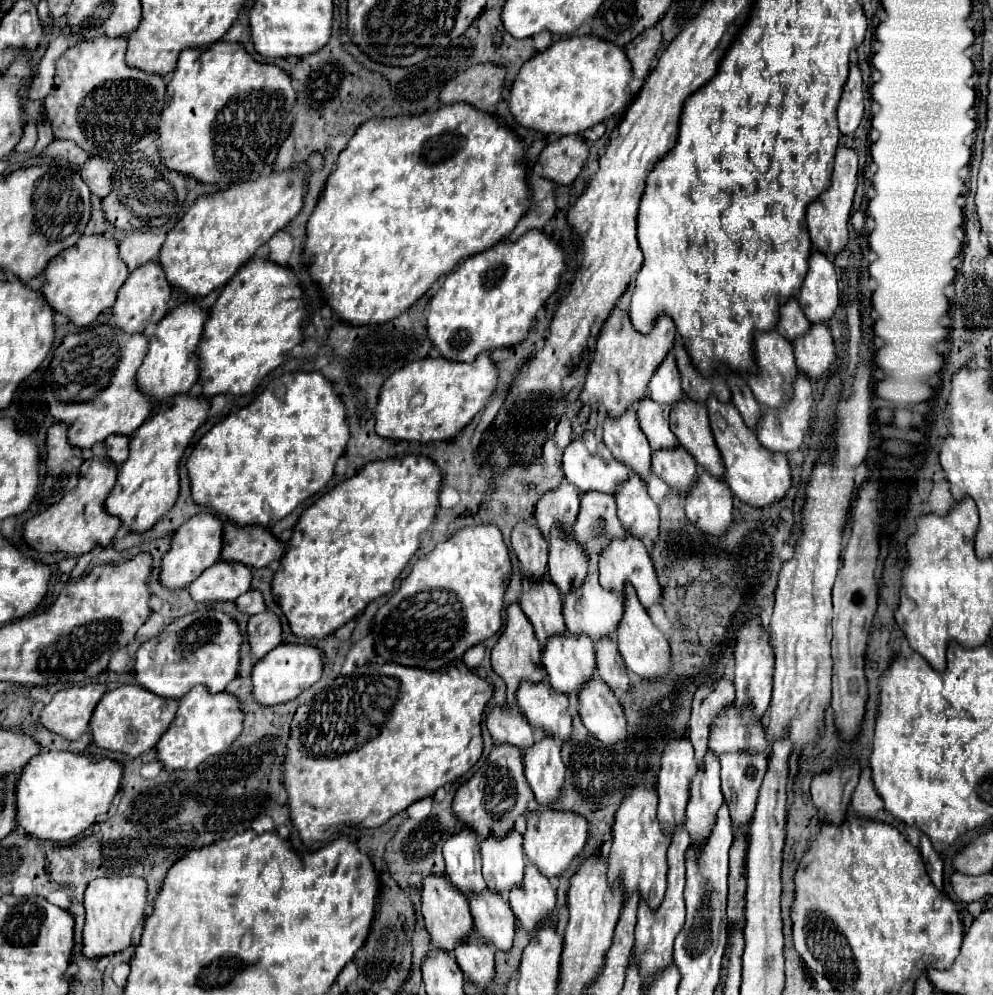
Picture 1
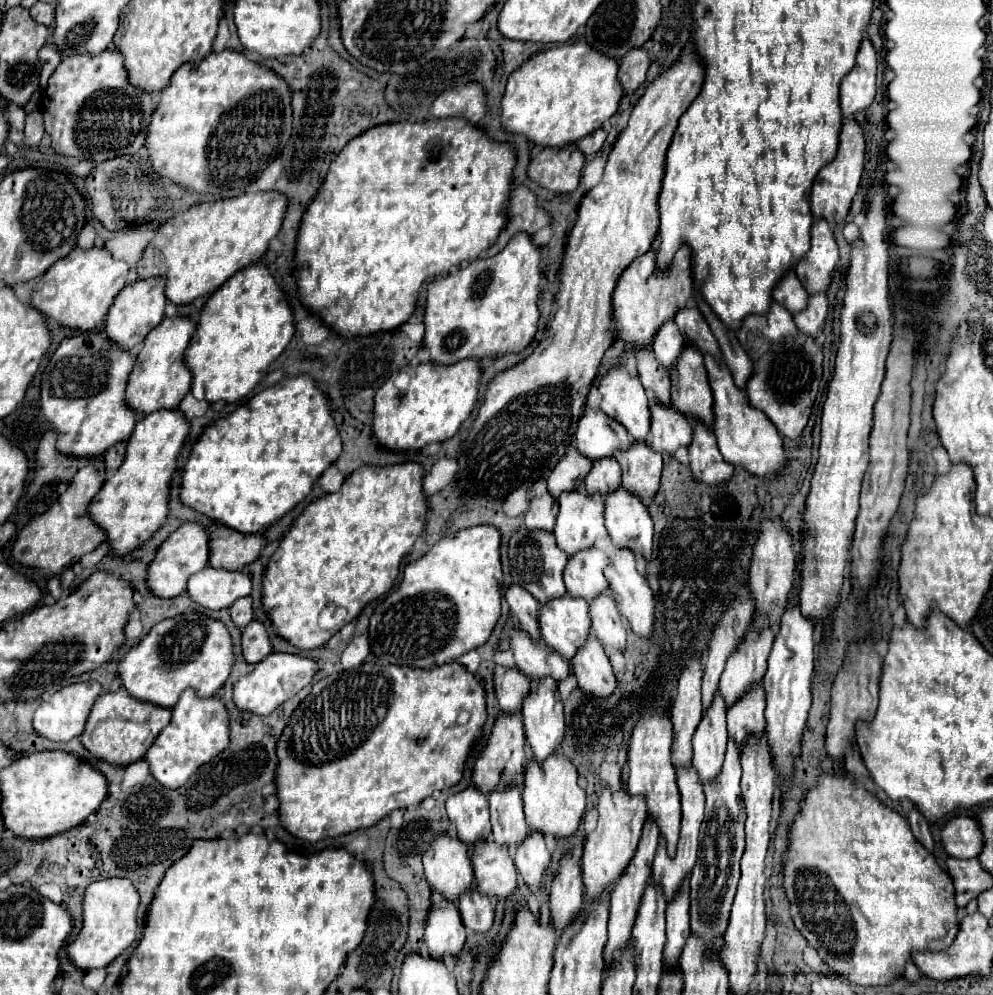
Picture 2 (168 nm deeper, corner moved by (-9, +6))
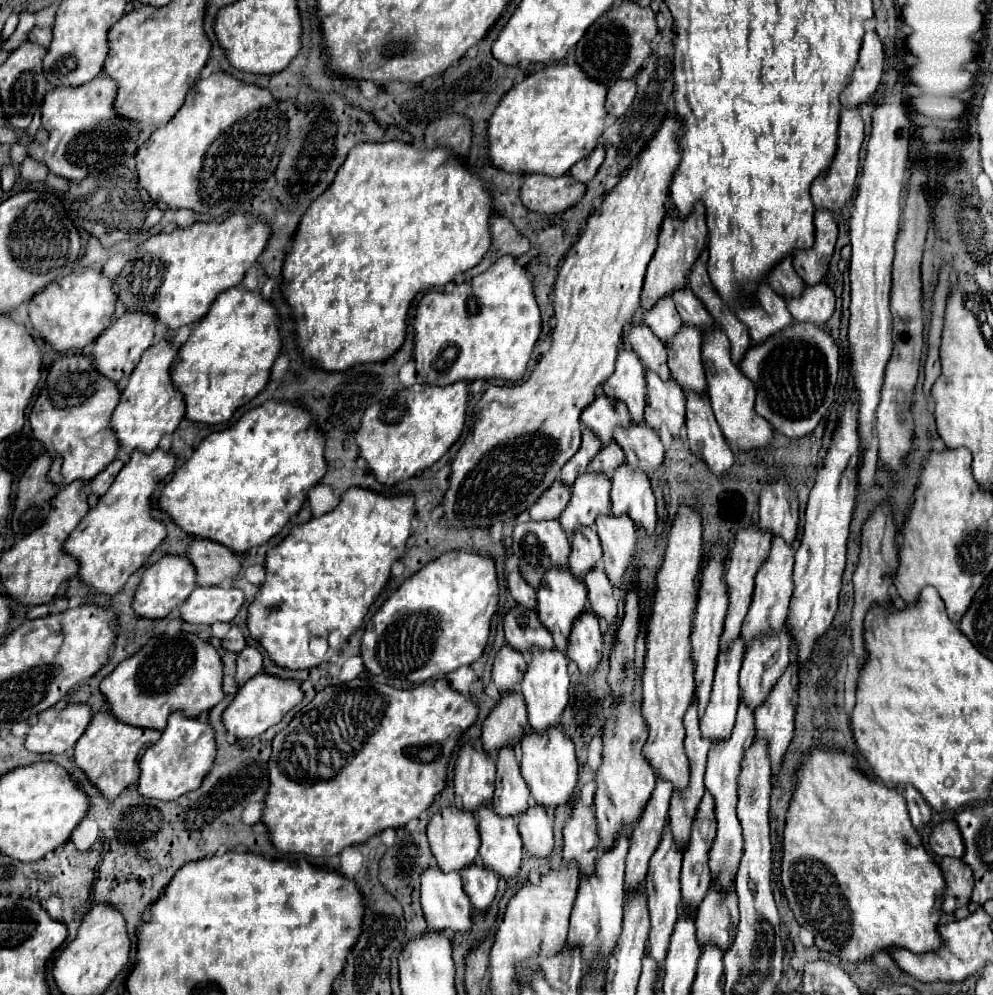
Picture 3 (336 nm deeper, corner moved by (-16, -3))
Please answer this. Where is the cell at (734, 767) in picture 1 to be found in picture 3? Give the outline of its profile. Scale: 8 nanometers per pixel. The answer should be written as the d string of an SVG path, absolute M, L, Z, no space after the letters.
M782 629L776 641L764 641L764 645L752 645L744 655L740 669L740 697L750 711L760 707L770 695L772 687L790 665L790 635Z

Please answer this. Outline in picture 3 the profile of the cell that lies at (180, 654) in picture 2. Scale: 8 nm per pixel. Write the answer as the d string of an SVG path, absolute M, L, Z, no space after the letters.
M180 633L176 637L162 635L150 639L100 683L100 691L106 695L110 711L120 721L162 731L174 711L184 711L194 717L208 713L224 697L222 679L222 659L216 647L196 633Z

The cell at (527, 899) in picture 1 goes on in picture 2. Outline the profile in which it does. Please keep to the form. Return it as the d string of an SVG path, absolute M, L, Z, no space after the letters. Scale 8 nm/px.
M531 832L525 838L525 844L517 848L513 858L515 858L515 866L519 868L523 882L531 888L539 886L545 870L551 866L551 854L545 846L545 838L537 836L537 832Z

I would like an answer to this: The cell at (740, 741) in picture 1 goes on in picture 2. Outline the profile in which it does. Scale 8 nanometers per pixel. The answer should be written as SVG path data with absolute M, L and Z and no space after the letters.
M753 620L749 626L749 636L745 636L745 646L737 648L725 662L725 672L721 674L721 694L727 700L727 706L731 706L735 700L739 700L747 688L761 682L767 670L767 658L773 646L773 632L761 632L761 636L753 636Z

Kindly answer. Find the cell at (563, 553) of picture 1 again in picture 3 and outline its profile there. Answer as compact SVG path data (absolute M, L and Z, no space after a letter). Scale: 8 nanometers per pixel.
M584 473L572 485L572 499L560 515L560 525L572 537L578 529L594 525L598 515L610 515L610 479Z

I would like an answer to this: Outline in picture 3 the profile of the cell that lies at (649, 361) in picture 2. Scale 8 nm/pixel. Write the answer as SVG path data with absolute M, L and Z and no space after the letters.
M632 325L628 337L644 367L654 371L662 381L668 381L670 379L668 355L662 341L658 341L658 337L652 331L648 331L646 325Z

